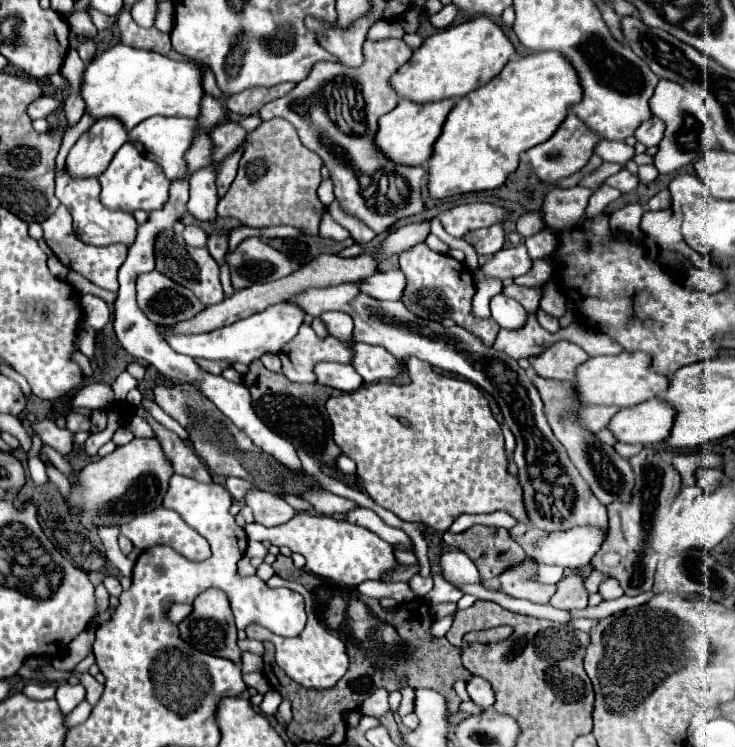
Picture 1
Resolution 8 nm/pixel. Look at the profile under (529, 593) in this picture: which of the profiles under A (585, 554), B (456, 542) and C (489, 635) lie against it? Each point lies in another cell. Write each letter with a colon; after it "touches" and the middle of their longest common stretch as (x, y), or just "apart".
A: touches (532, 559)
B: touches (510, 567)
C: apart

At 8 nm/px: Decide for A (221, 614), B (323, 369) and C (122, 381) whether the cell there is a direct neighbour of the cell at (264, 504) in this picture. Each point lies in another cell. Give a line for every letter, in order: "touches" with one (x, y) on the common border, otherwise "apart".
A: apart
B: apart
C: apart

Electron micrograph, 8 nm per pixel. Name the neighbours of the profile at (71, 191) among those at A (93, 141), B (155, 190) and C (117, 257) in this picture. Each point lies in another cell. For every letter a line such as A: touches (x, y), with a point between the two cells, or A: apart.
A: touches (78, 177)
B: touches (105, 204)
C: touches (82, 239)

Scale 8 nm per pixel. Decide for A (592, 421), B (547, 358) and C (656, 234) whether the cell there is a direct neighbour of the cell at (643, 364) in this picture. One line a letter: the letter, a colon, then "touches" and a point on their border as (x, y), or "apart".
A: touches (603, 405)
B: touches (577, 368)
C: apart

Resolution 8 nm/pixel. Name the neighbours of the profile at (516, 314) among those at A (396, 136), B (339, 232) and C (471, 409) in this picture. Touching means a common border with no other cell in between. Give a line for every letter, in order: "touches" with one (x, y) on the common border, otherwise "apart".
A: apart
B: apart
C: apart

